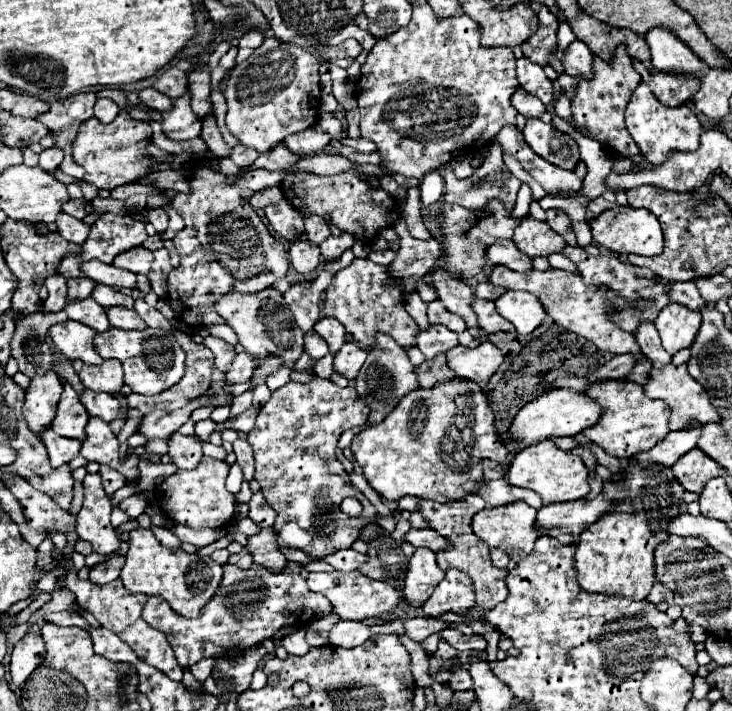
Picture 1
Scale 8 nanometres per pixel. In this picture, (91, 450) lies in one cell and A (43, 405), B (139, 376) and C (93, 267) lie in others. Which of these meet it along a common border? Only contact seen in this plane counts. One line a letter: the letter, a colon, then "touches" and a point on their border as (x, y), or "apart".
A: apart
B: apart
C: apart

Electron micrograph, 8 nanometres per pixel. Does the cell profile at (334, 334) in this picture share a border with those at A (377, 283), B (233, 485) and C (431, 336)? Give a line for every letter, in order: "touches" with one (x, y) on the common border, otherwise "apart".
A: touches (337, 320)
B: apart
C: apart

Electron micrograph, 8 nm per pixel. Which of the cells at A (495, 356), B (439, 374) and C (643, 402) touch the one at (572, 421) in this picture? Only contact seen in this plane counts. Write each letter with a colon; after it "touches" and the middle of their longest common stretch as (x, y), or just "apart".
A: apart
B: apart
C: touches (597, 405)

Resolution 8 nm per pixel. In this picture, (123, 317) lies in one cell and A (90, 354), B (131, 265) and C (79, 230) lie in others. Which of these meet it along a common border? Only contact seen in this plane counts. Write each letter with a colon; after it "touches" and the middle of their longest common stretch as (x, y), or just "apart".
A: apart
B: apart
C: apart

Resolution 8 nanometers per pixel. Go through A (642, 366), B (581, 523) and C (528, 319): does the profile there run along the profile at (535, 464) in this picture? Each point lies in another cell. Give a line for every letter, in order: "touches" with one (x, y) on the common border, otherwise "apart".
A: apart
B: touches (562, 502)
C: apart

